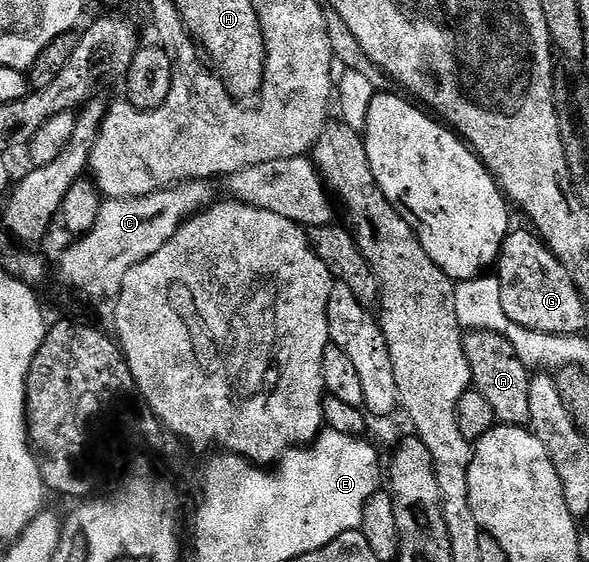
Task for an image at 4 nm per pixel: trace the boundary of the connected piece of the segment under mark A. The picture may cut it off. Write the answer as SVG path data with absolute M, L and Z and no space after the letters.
M478 329L466 332L465 354L473 376L472 388L487 403L491 403L491 411L495 411L498 422L503 425L528 426L530 414L530 378L529 366L523 364L515 355L515 347L503 335L484 333Z

